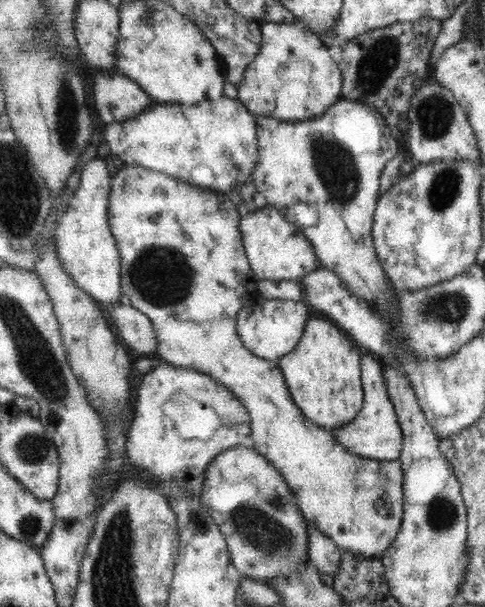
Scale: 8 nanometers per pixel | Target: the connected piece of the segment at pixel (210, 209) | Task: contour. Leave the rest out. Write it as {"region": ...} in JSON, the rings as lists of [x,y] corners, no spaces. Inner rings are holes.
{"region":[[[125,164],[119,171],[111,176],[111,195],[108,218],[111,233],[117,241],[117,247],[122,259],[121,264],[121,291],[123,291],[124,301],[133,305],[137,310],[143,312],[152,323],[157,333],[157,355],[164,358],[166,362],[173,366],[181,366],[196,370],[211,377],[213,380],[223,384],[241,401],[250,414],[250,442],[254,449],[275,467],[287,481],[291,490],[297,497],[299,508],[306,516],[306,520],[310,520],[325,536],[328,536],[340,550],[348,550],[355,556],[364,556],[365,558],[382,558],[385,550],[391,546],[391,542],[395,540],[400,528],[401,520],[403,520],[403,484],[404,471],[401,463],[396,461],[383,461],[366,459],[360,457],[351,451],[347,451],[339,442],[335,442],[335,437],[327,431],[321,429],[320,425],[314,423],[307,418],[303,411],[295,404],[289,387],[285,383],[285,375],[276,362],[268,361],[255,356],[245,345],[243,345],[240,336],[237,333],[236,322],[239,311],[243,305],[253,297],[250,292],[249,284],[255,284],[255,273],[249,263],[244,244],[241,237],[240,223],[242,217],[239,214],[237,206],[230,200],[228,194],[216,192],[211,188],[201,188],[193,183],[173,178],[164,172],[157,172],[145,168],[141,165]]]}

